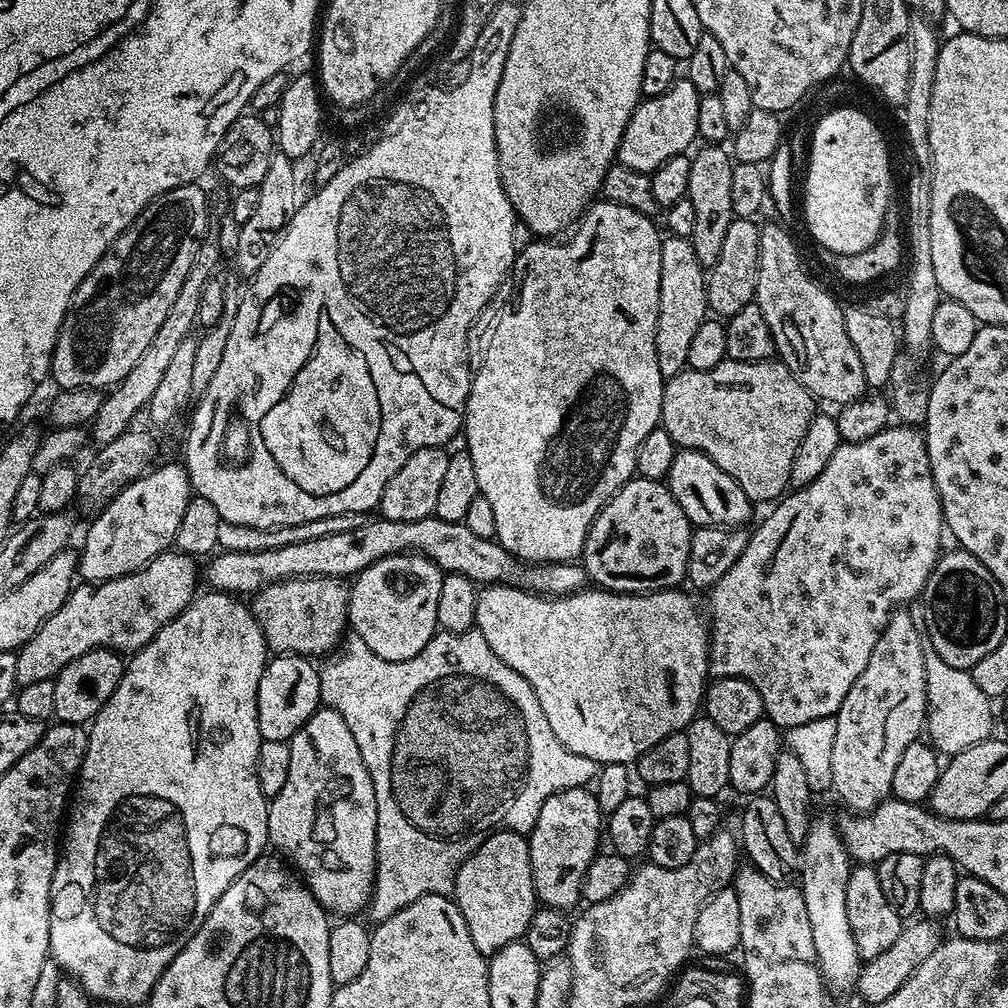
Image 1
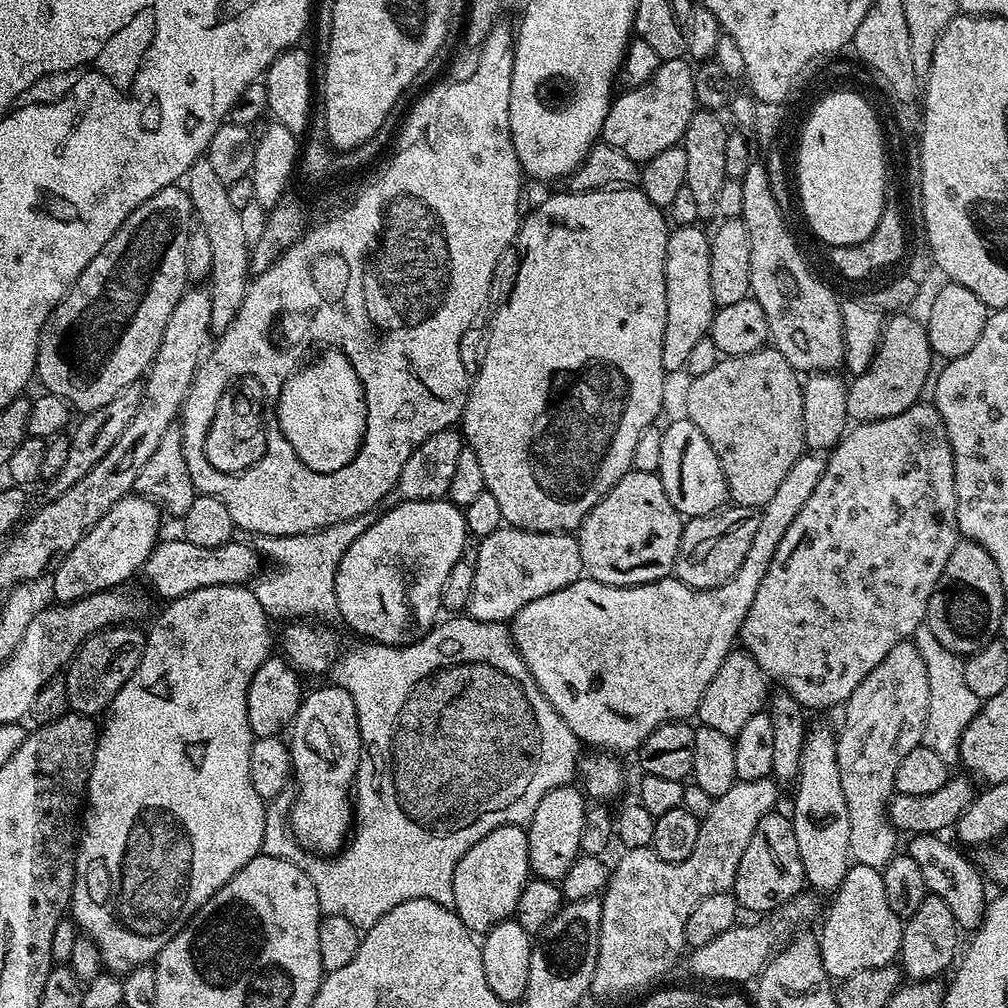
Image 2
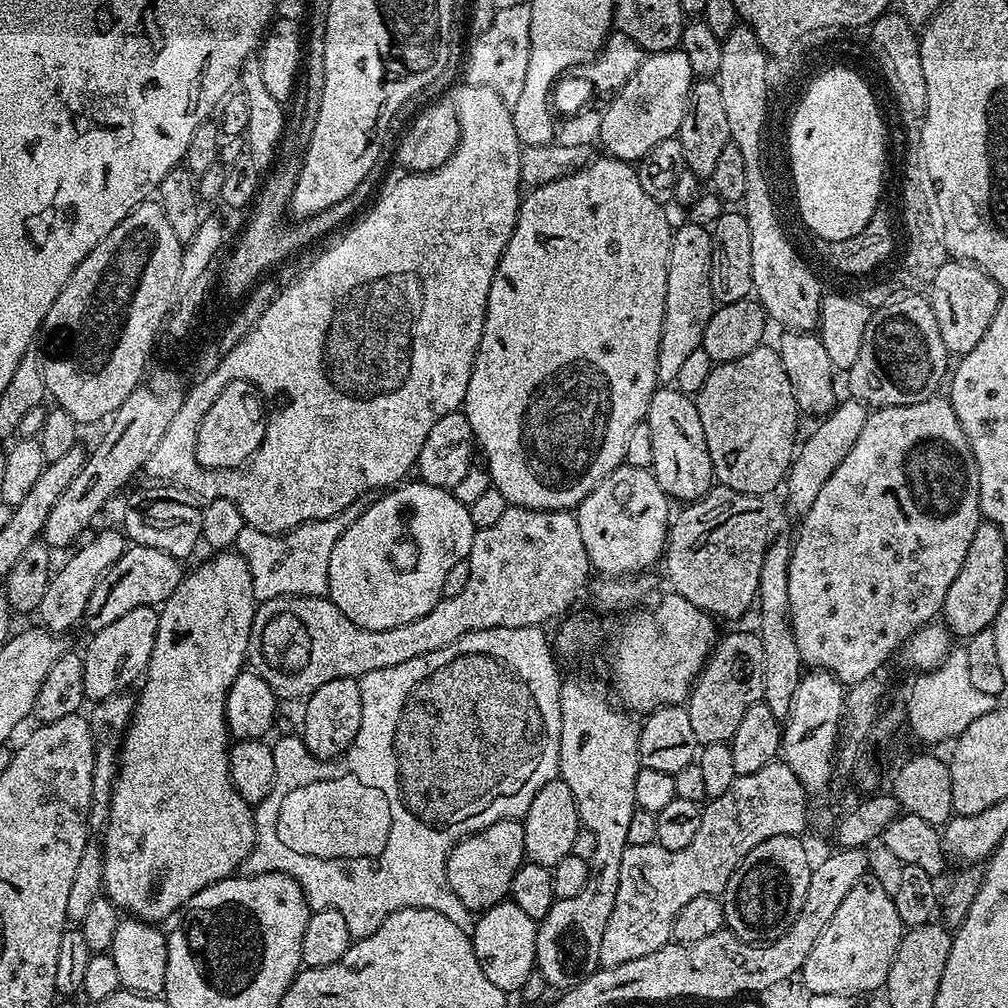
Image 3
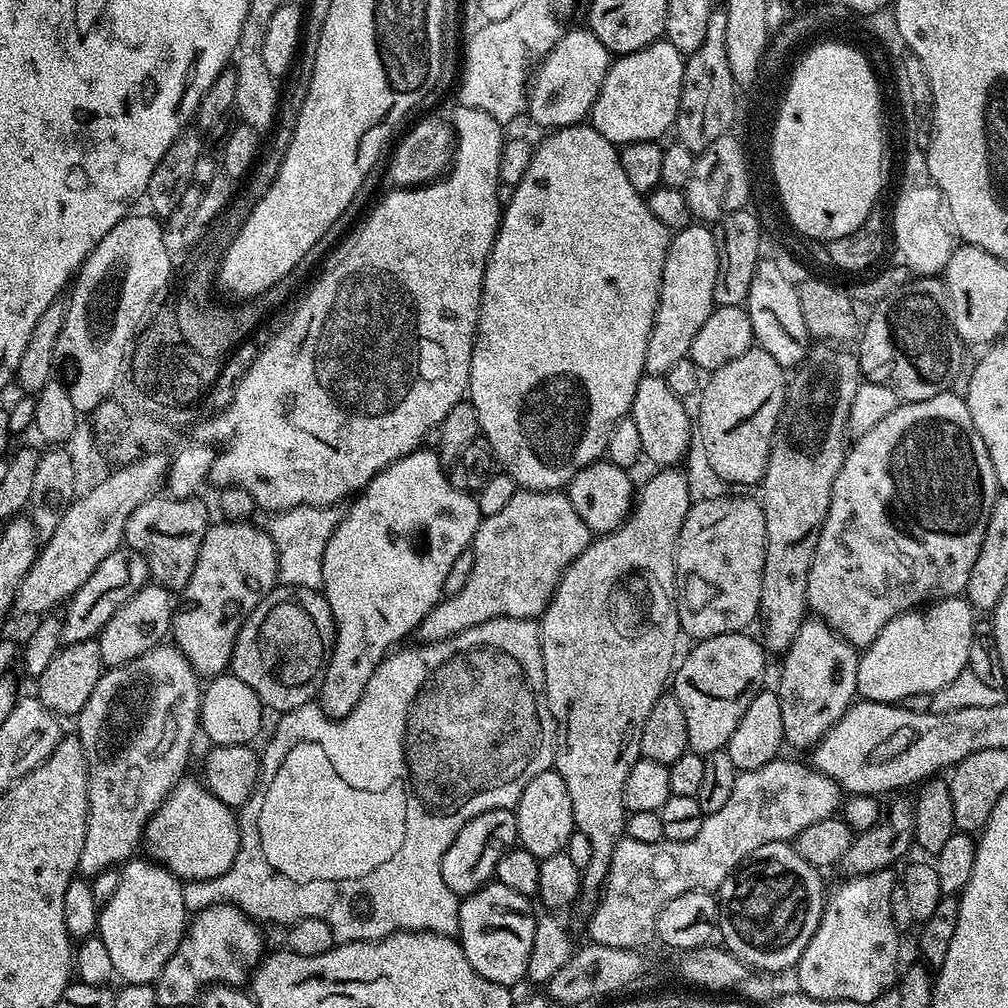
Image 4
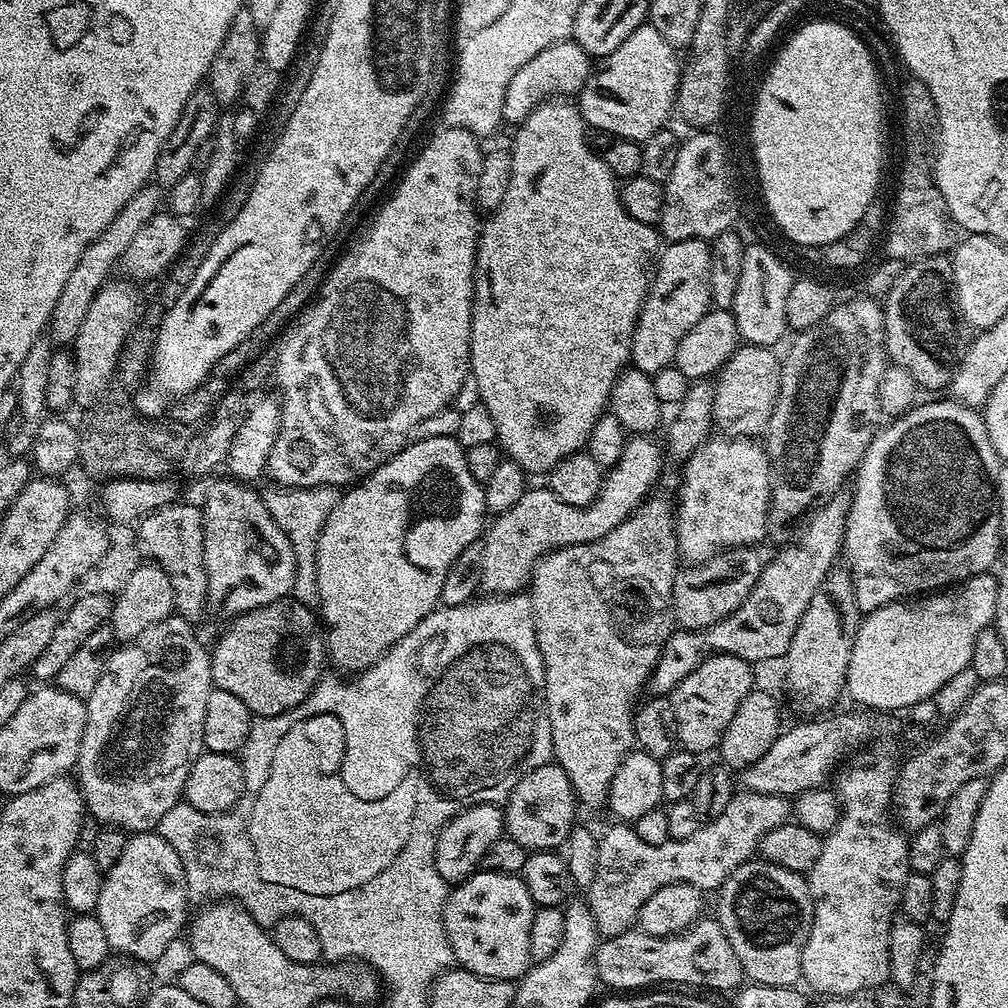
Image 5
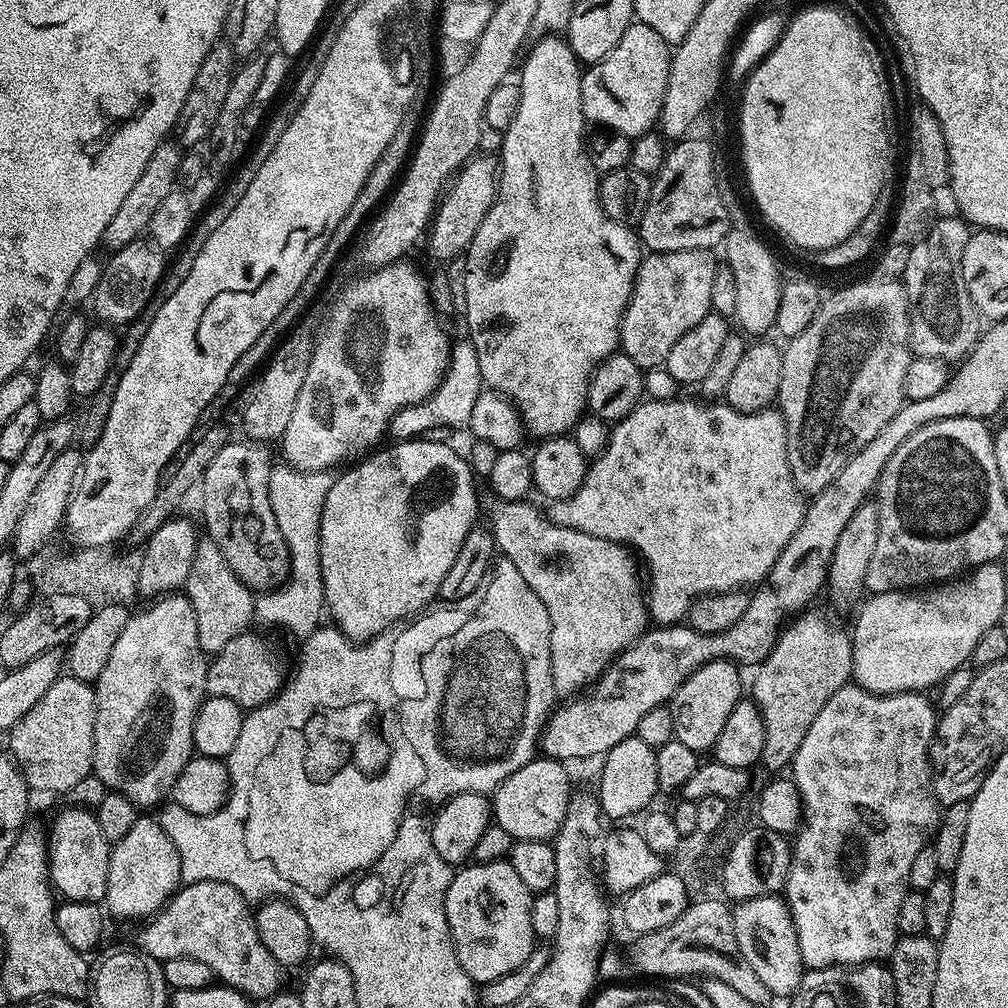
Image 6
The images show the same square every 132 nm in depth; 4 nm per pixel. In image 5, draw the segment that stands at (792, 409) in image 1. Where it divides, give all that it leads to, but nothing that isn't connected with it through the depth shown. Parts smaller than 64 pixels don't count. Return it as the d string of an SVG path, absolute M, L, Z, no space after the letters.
M745 343L736 349L715 377L712 418L723 435L756 438L767 429L778 398L782 371L781 357L772 352L775 351L763 344Z

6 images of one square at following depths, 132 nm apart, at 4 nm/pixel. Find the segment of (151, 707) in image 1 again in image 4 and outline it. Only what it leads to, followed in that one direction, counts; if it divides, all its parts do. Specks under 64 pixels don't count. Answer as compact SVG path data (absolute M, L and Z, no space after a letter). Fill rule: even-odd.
M225 520L220 524L209 523L206 534L202 538L202 546L198 550L198 558L194 562L194 574L190 574L190 582L182 589L184 601L175 605L172 614L171 639L180 653L192 663L192 668L201 677L219 676L231 665L234 642L240 633L240 627L246 618L258 606L258 602L266 592L277 587L278 554L270 534L263 527L247 520ZM199 779L179 780L144 829L147 855L184 882L218 878L230 870L240 849L242 824L236 821L236 816Z

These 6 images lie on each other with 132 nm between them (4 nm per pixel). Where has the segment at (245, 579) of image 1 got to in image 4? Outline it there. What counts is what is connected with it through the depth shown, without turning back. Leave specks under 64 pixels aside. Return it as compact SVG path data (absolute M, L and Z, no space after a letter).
M127 546L116 548L82 582L82 586L67 601L66 609L62 614L62 625L60 627L60 639L64 644L74 642L86 642L99 637L100 631L110 622L110 618L124 605L139 588L149 583L150 573L148 570L148 557Z

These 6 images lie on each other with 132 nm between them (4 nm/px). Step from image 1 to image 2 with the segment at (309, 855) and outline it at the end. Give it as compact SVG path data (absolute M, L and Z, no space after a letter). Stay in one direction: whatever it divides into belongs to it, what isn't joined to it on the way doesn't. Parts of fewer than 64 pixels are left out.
M305 699L300 705L300 709L296 712L296 718L290 725L290 733L292 732L292 740L290 739L290 747L292 749L292 770L294 773L295 783L300 783L300 796L298 792L298 799L293 803L291 812L288 813L288 822L292 829L292 834L296 838L297 844L309 854L319 854L321 856L333 857L337 855L345 847L346 841L350 836L350 829L354 824L354 804L350 799L350 793L353 791L356 778L356 772L360 768L360 727L358 726L358 718L354 714L347 714L348 716L331 716L326 709L320 708L320 704L316 700Z

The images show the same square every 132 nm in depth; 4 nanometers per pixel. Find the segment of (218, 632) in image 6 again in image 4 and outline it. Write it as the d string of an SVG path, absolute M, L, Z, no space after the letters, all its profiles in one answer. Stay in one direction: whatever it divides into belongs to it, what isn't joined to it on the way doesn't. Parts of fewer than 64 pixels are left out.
M157 494L142 502L128 519L124 544L148 557L151 579L163 588L182 590L190 582L190 574L194 574L194 562L210 523L208 508L198 499L173 499Z

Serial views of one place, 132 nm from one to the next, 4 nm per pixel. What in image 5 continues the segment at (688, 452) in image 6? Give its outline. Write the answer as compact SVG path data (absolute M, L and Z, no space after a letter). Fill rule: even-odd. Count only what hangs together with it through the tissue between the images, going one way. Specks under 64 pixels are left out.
M636 434L629 439L619 462L607 469L600 493L590 506L570 506L564 504L547 487L529 487L528 491L510 506L510 510L499 513L496 520L487 525L482 536L484 557L482 558L482 580L480 587L485 593L507 596L521 591L529 583L532 572L547 552L556 548L565 548L571 544L594 542L614 526L636 511L648 499L656 479L660 476L660 467L666 464L666 456L648 434ZM716 434L708 439L702 446L698 446L698 450L694 450L694 454L690 454L690 458L683 461L682 468L684 468L684 477L680 480L680 504L678 500L674 508L674 515L676 517L676 547L679 555L683 557L683 559L685 556L685 558L688 559L687 563L695 566L711 560L713 556L730 548L759 545L759 540L762 539L767 532L770 532L768 509L772 506L772 471L770 470L770 462L768 461L768 453L765 445L756 438Z

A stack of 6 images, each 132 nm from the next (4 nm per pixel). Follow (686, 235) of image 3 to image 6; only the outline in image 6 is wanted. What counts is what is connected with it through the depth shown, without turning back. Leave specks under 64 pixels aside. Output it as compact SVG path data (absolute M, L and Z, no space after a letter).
M708 250L685 252L654 252L645 255L636 271L632 296L624 308L620 322L619 351L642 370L659 368L670 354L674 342L686 334L706 314L712 311L710 290L714 287L714 274L718 260Z

